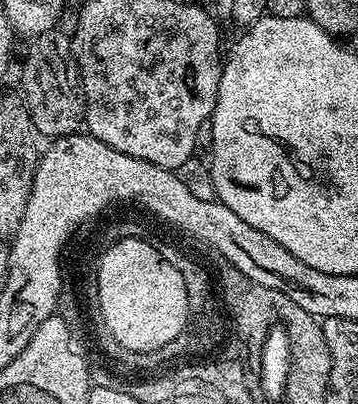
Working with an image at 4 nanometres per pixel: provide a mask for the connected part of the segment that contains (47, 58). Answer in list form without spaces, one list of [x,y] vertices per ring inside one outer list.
[[[60,29],[46,31],[31,40],[31,47],[22,67],[22,97],[35,130],[43,138],[50,133],[77,134],[85,122],[86,97],[73,40]]]

